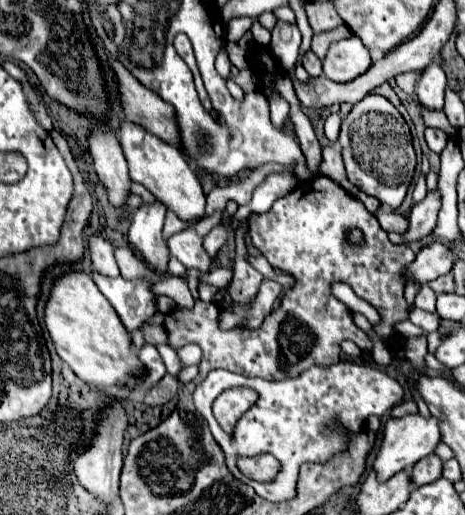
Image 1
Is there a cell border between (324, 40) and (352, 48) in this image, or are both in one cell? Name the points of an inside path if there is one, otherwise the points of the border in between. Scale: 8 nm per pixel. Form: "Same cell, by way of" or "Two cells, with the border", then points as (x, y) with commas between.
Two cells, with the border (322, 60), (333, 43), (348, 39), (352, 34)

